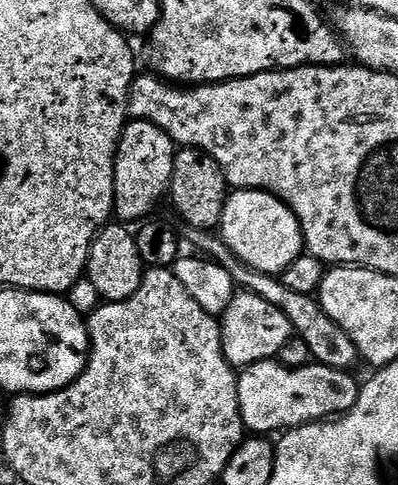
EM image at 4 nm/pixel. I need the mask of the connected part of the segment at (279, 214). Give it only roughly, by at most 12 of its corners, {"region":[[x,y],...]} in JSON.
{"region":[[231,191],[220,235],[252,270],[281,277],[304,241],[273,192]]}

